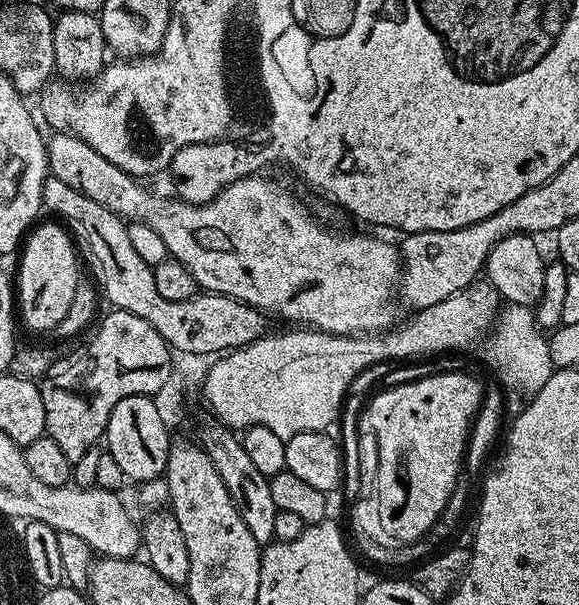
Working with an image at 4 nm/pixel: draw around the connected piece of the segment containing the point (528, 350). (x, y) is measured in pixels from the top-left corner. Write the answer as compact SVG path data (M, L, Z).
M506 304L499 309L493 328L489 331L492 340L486 350L490 353L490 362L498 369L497 381L507 391L527 390L533 392L548 384L556 367L549 354L549 341L537 322L534 320L534 310L528 306Z

